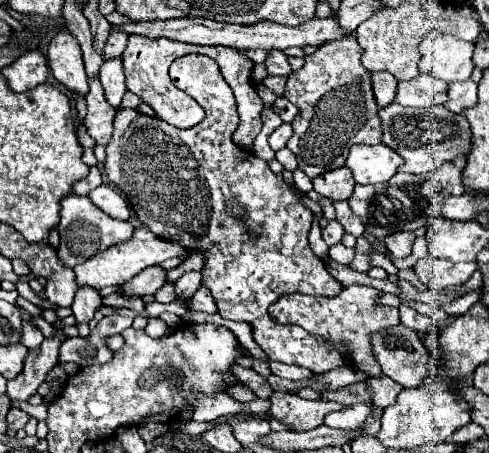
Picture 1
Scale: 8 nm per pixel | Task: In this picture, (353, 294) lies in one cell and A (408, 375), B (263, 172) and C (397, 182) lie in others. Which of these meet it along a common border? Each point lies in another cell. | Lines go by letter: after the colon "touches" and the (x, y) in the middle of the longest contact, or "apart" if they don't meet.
A: touches (371, 347)
B: touches (300, 325)
C: apart

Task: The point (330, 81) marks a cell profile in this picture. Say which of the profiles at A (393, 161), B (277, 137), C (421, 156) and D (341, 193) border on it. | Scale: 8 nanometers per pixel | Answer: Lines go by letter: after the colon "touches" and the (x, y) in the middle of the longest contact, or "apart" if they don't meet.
A: touches (359, 144)
B: touches (291, 133)
C: touches (381, 125)
D: touches (328, 172)

